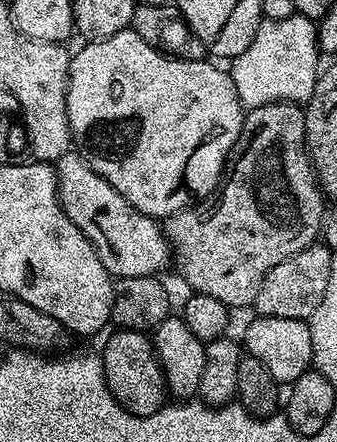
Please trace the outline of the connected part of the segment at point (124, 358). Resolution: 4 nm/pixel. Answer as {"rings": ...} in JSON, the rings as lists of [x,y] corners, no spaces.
{"rings":[[[134,329],[114,330],[104,347],[101,347],[100,355],[108,390],[124,410],[146,417],[164,408],[169,393],[165,373],[152,340],[145,333],[135,332]]]}

